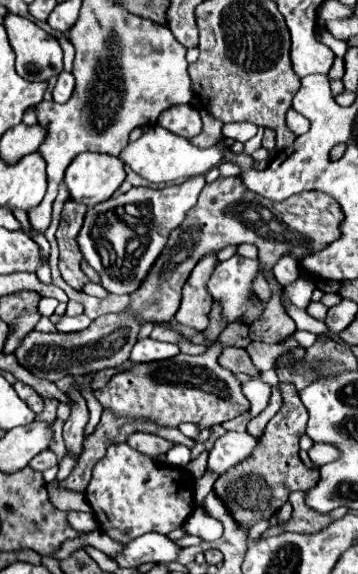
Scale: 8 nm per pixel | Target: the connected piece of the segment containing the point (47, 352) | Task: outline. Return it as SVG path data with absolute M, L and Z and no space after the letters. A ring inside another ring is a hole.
M218 177L214 183L208 183L200 193L196 207L186 213L186 219L176 227L170 237L164 253L160 253L156 265L148 271L144 285L130 293L130 305L122 313L102 315L84 331L78 333L40 333L32 331L16 349L18 363L34 373L40 379L56 381L64 375L82 377L86 373L96 373L106 367L120 367L128 361L132 345L136 343L140 323L166 323L172 321L176 309L180 307L182 285L186 283L192 267L212 251L220 251L226 245L252 243L260 251L268 283L274 293L280 291L272 267L284 253L296 255L302 259L306 253L316 253L328 243L340 237L338 223L342 221L342 211L338 203L320 191L292 195L284 203L268 201L252 191L248 191L238 177Z

